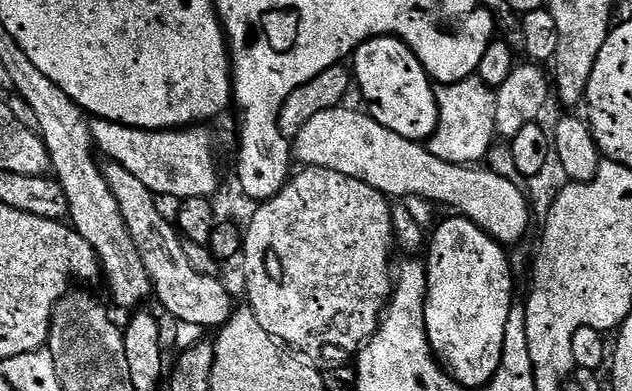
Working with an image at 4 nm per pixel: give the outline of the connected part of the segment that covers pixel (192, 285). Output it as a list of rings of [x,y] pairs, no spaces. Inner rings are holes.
[[[112,163],[104,166],[106,183],[110,185],[119,211],[126,221],[127,231],[135,241],[135,247],[141,252],[143,265],[152,281],[152,292],[161,300],[161,305],[173,316],[174,322],[195,323],[206,331],[216,330],[229,322],[229,317],[235,308],[235,302],[229,298],[225,285],[217,277],[199,274],[191,267],[187,255],[184,254],[182,238],[172,220],[165,221],[161,214],[158,198],[127,167]]]

